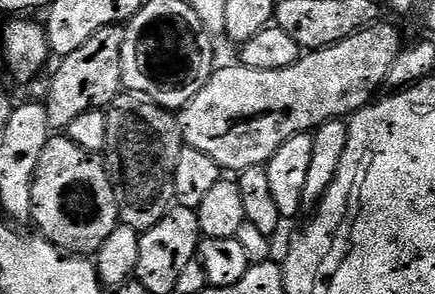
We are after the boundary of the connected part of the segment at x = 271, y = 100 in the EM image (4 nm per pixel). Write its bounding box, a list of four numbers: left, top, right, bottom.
[177,23,405,171]

